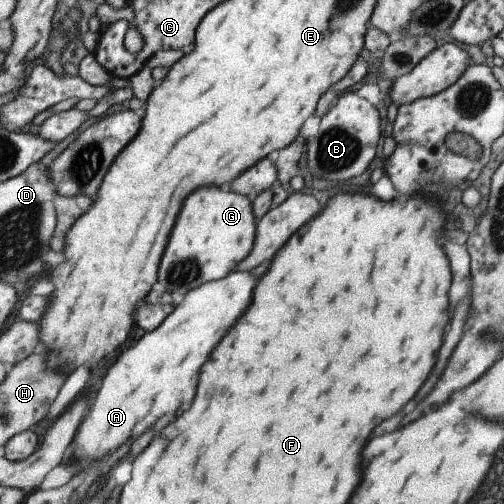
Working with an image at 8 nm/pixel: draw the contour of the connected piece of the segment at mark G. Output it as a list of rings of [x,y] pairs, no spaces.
[[[213,186],[197,188],[183,200],[169,232],[157,270],[157,282],[163,284],[167,292],[184,295],[205,282],[220,279],[235,270],[237,263],[249,254],[255,235],[256,220],[246,196]]]

